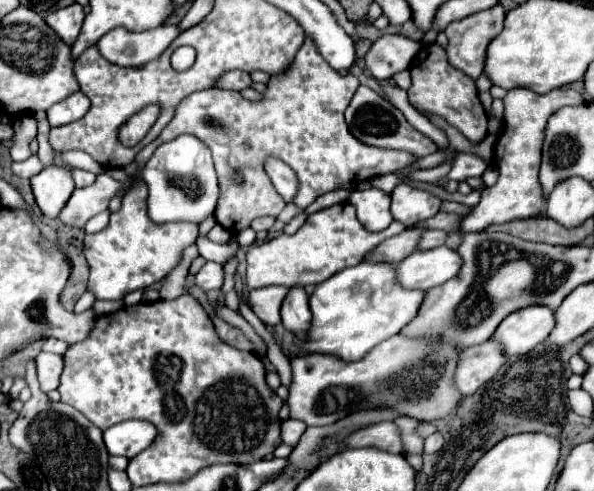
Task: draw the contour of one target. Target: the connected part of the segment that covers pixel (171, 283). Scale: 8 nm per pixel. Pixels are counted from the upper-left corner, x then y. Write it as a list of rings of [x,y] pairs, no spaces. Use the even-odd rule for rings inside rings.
[[[191,245],[183,251],[179,263],[171,269],[171,273],[165,277],[163,281],[163,287],[161,287],[161,299],[173,299],[175,295],[185,295],[189,293],[187,291],[187,285],[185,285],[185,279],[187,279],[187,273],[189,273],[189,265],[191,261],[197,257],[197,247]]]

